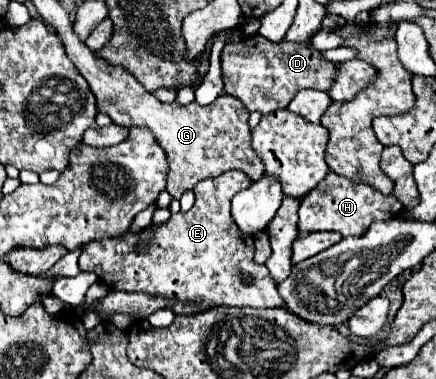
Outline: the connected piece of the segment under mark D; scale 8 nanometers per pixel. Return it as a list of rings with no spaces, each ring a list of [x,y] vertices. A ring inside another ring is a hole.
[[[259,34],[247,36],[241,42],[231,42],[221,52],[221,70],[225,92],[237,96],[249,112],[271,114],[279,108],[287,108],[291,98],[303,88],[315,90],[331,90],[331,82],[335,82],[335,74],[339,68],[323,60],[323,52],[315,50],[311,40],[307,42],[271,42]]]

